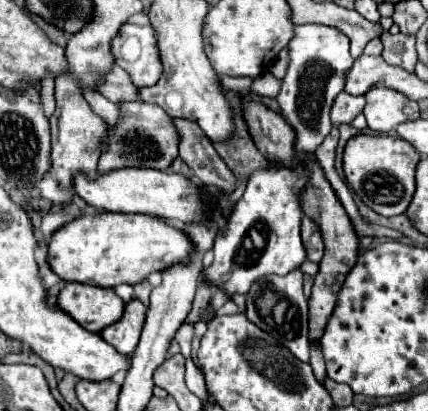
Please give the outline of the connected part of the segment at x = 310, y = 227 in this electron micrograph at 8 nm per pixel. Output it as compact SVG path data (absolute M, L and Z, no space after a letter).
M307 216L301 222L301 236L303 236L303 246L307 250L307 258L311 262L321 262L321 258L323 258L321 232L319 232L319 226Z

